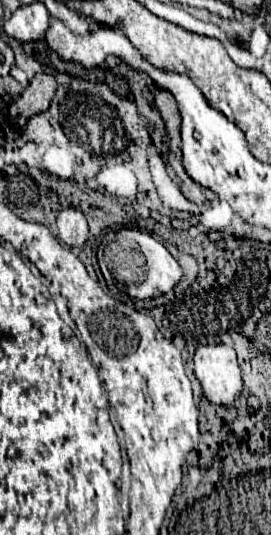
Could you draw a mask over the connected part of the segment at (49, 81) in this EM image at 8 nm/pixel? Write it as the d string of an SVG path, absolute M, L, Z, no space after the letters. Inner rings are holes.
M37 73L29 87L23 91L23 99L29 103L29 109L39 115L43 111L49 109L49 103L53 99L57 91L57 81L53 75L47 75L47 73Z

